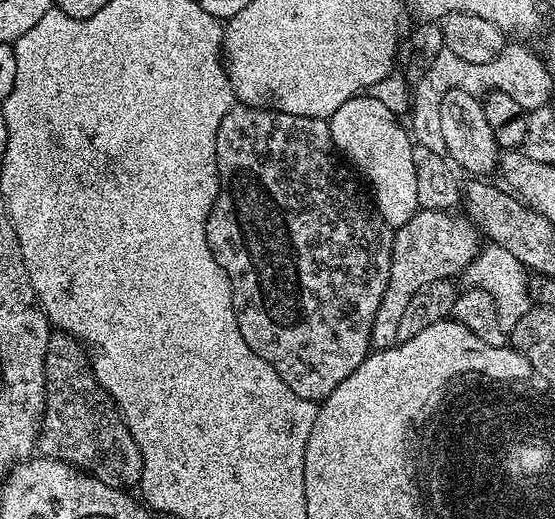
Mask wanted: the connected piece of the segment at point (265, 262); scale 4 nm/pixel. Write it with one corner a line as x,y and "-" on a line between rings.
236,105
229,109
229,113
225,113
225,117
221,117
221,125
217,129
215,156
219,170
219,196
207,218
207,244
217,265
225,269
231,282
237,329
241,329
241,337
245,337
245,345
249,345
249,349
253,349
257,357
269,361
269,365
277,369
281,381
285,381
285,385
289,385
289,389
293,389
297,397
305,397
312,401
327,399
329,393
333,393
333,389
337,389
337,385
341,385
341,381
349,377
349,373
353,373
367,360
372,350
371,326
381,305
381,297
385,297
385,289
389,281
391,250
395,240
394,230
379,216
374,202
361,186
360,180
353,174
352,168
337,154
335,143
331,139
331,124
328,120
268,111
265,107

